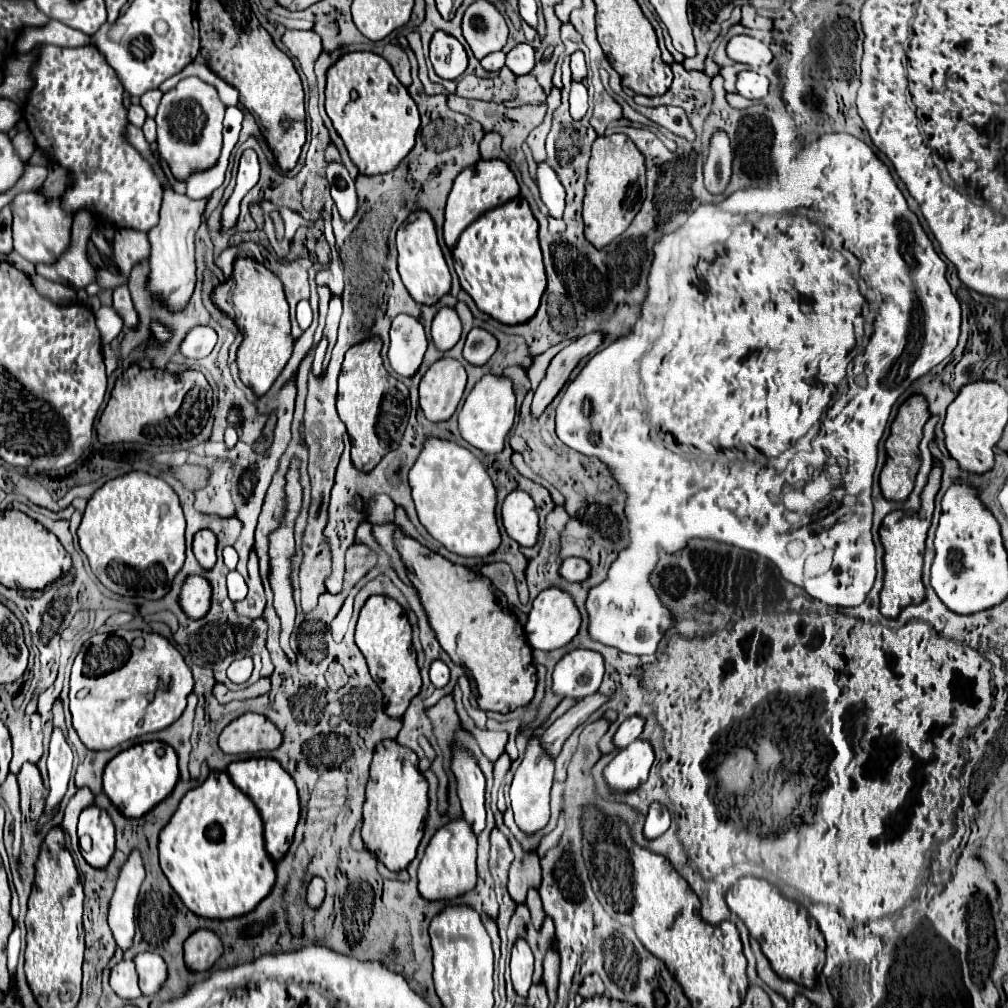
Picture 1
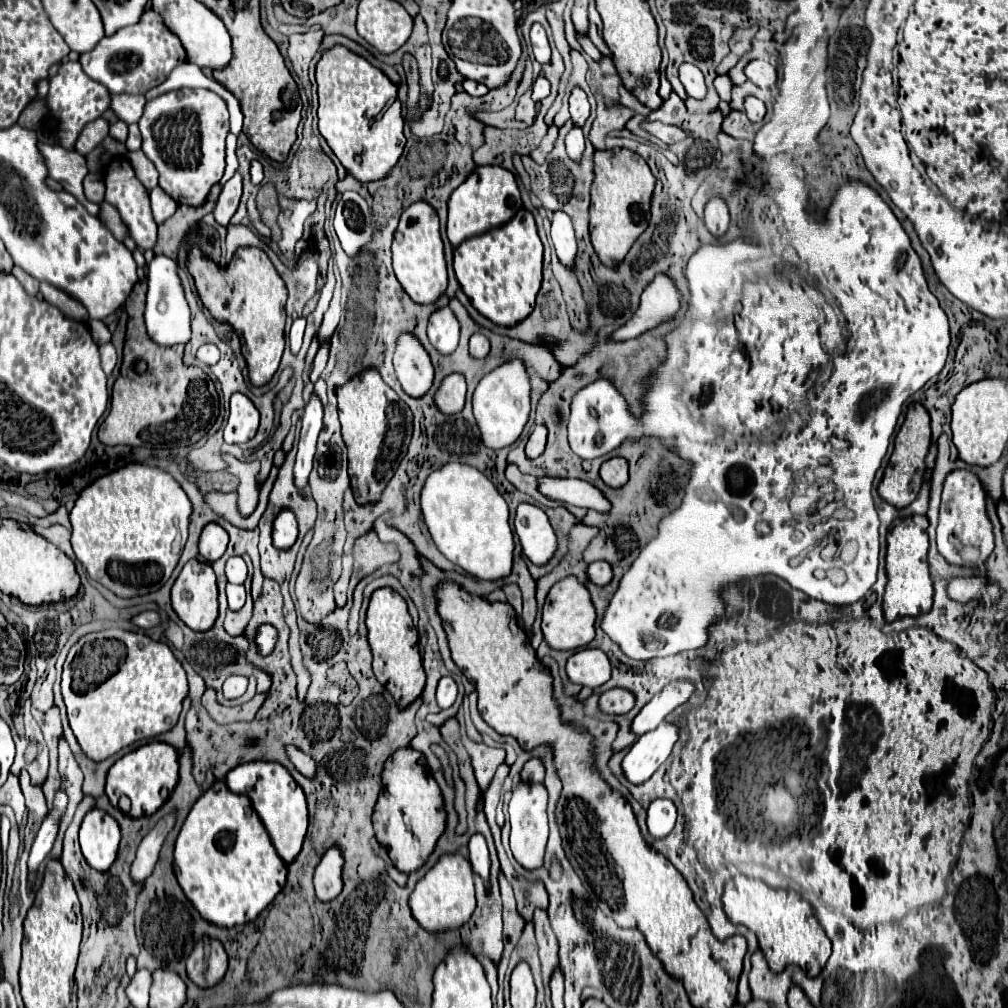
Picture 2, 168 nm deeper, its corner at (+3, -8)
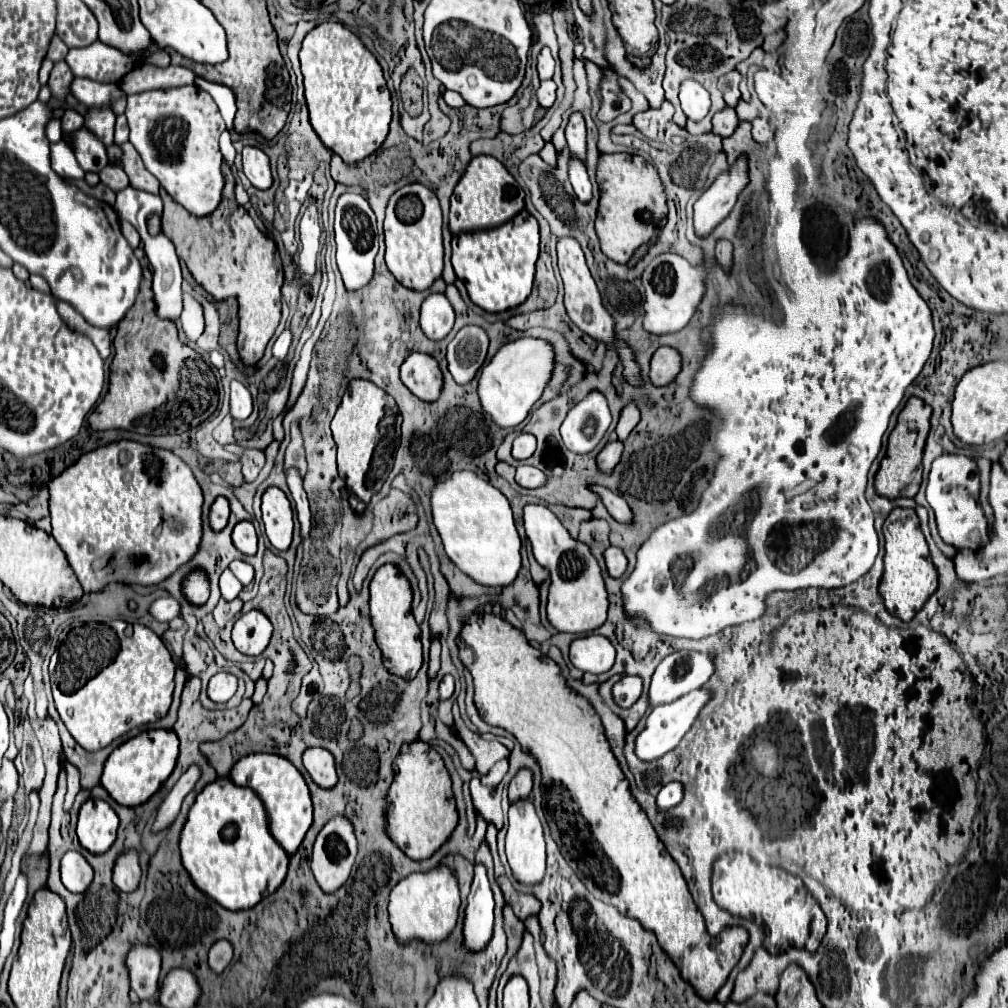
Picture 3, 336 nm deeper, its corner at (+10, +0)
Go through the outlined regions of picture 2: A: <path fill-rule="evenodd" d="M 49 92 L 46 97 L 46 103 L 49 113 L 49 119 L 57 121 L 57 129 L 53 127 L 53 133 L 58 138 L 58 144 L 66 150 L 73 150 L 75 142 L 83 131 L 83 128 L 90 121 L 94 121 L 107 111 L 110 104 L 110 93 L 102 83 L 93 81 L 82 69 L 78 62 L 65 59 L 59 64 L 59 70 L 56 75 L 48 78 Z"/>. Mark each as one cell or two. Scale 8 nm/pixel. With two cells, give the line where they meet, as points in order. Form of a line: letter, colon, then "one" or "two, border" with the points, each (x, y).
A: one

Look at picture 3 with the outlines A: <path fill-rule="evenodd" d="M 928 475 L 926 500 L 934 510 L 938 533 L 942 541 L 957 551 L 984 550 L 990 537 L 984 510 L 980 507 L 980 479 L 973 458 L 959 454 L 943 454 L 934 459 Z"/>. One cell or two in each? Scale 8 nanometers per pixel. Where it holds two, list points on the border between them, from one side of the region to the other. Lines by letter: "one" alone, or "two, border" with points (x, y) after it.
A: one

